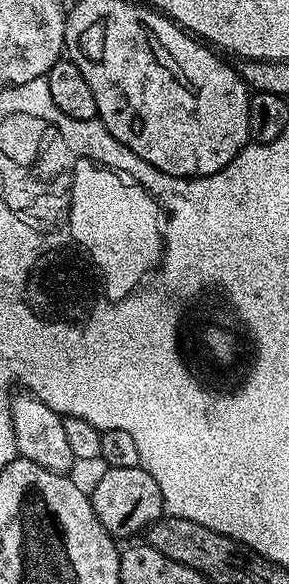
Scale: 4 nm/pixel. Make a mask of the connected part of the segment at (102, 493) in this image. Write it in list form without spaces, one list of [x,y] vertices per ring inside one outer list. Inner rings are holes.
[[[116,467],[107,468],[102,472],[106,473],[99,475],[94,490],[91,488],[88,496],[96,511],[96,519],[100,519],[100,523],[109,531],[111,537],[121,539],[130,537],[133,533],[141,534],[163,517],[160,487],[156,487],[156,479],[152,479],[148,471],[140,467]]]

